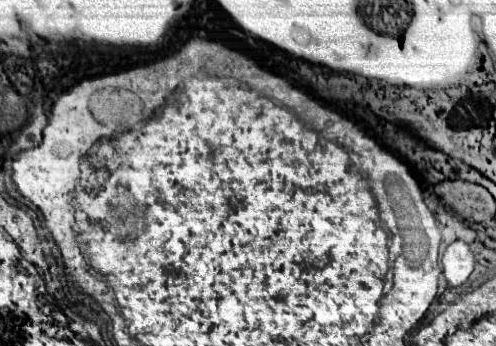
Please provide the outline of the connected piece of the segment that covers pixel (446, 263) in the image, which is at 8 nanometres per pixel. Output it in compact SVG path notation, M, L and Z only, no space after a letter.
M453 241L443 253L443 273L447 283L453 287L463 285L469 279L473 265L475 259L465 241Z

